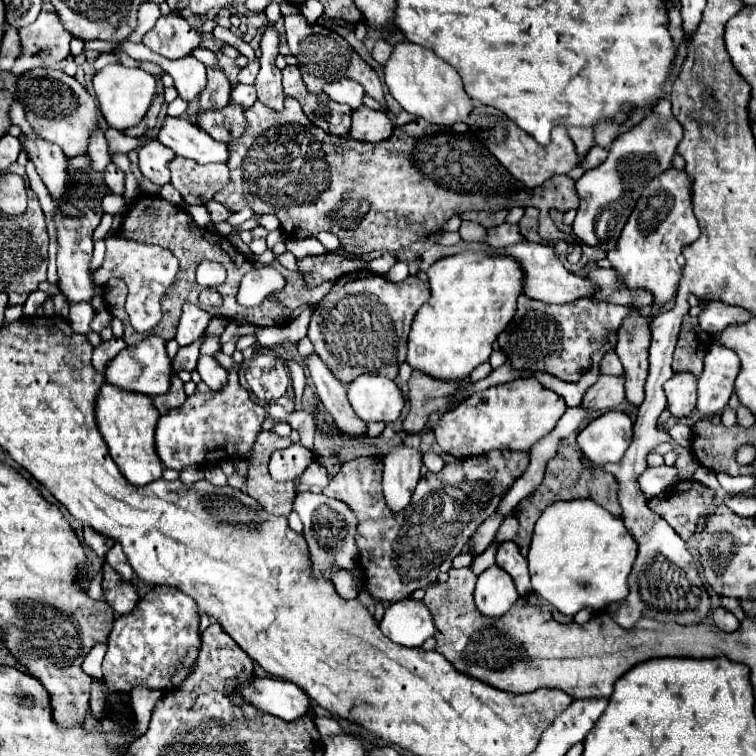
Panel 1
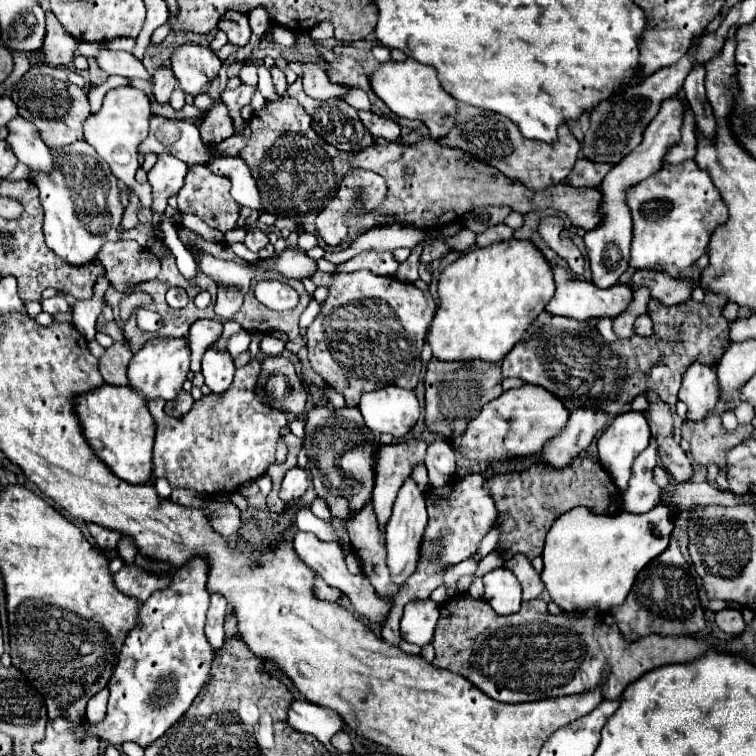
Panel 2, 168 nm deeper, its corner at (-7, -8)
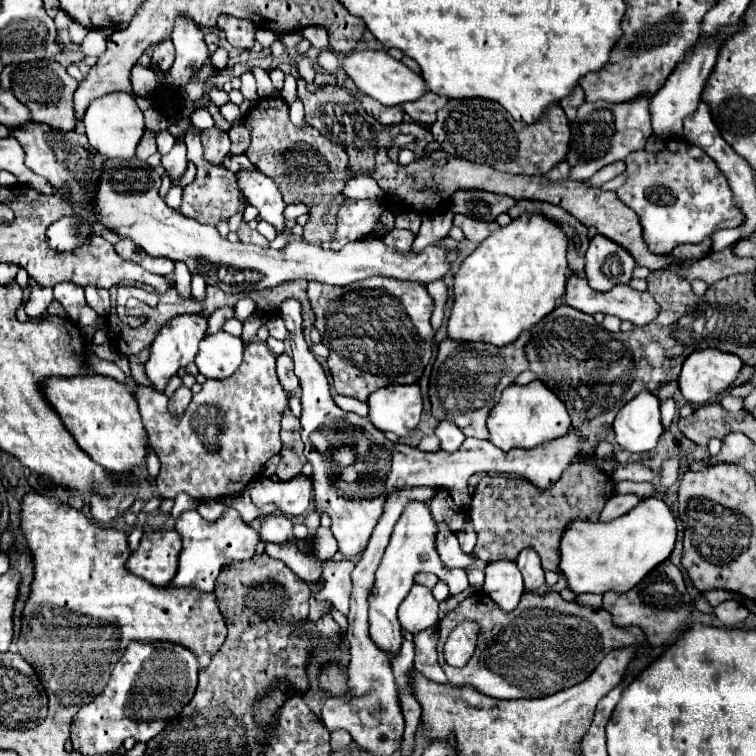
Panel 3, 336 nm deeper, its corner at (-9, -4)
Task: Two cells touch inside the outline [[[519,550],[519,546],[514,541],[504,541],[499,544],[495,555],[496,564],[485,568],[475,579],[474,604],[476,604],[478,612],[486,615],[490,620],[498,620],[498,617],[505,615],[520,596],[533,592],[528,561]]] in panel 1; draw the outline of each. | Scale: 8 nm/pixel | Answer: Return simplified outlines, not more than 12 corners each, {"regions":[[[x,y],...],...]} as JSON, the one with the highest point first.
{"regions":[[[514,541],[496,551],[520,596],[532,594],[528,561]],[[498,565],[475,579],[474,604],[498,620],[519,600]]]}

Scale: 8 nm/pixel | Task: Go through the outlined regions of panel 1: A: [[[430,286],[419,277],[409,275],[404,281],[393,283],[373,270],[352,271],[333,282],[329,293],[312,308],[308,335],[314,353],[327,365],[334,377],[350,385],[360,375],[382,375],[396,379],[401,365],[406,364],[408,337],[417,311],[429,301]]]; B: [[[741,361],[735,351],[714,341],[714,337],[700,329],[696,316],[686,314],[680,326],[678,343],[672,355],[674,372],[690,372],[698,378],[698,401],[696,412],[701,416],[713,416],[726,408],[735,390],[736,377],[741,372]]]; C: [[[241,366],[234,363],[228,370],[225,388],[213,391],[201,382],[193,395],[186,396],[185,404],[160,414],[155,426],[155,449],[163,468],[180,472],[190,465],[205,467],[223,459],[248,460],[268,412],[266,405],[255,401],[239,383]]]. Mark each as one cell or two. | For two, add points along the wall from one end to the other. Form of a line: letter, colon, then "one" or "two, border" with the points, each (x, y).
A: one
B: two, border (713, 340), (703, 357), (703, 368), (698, 378)
C: one

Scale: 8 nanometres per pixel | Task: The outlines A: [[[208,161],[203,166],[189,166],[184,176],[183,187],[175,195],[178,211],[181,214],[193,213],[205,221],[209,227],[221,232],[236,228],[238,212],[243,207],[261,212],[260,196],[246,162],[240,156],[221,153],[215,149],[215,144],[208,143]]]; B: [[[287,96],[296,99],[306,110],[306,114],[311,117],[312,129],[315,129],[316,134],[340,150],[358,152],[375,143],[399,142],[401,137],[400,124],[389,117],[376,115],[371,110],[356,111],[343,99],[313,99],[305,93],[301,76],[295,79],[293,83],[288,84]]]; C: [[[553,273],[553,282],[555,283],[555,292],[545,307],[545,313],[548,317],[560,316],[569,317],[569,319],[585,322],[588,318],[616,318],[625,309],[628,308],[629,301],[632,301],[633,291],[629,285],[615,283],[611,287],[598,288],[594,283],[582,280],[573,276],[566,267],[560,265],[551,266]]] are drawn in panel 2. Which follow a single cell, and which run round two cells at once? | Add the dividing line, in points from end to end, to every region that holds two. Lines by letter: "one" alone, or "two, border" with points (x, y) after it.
A: two, border (203, 166), (213, 173), (224, 175), (228, 179), (230, 182), (230, 194), (241, 205)
B: two, border (358, 111), (359, 120), (375, 142)
C: one

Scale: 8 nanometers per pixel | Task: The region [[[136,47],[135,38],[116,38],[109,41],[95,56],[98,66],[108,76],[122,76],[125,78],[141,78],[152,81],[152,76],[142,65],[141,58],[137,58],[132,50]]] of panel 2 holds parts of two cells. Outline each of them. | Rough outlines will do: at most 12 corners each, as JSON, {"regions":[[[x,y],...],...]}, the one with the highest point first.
{"regions":[[[116,38],[103,47],[132,53],[135,38]],[[102,47],[95,56],[108,76],[152,81],[141,58]]]}

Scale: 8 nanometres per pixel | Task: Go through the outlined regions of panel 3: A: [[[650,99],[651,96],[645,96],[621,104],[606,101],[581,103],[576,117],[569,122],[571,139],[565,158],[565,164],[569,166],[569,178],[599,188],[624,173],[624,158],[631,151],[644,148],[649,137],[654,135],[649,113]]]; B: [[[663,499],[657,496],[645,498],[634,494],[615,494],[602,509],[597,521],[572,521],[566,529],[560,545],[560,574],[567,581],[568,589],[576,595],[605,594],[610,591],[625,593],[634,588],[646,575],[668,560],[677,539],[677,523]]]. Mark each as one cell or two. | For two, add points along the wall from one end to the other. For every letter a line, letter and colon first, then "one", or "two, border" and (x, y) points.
A: two, border (622, 160), (617, 160), (600, 168), (584, 181)
B: two, border (640, 498), (623, 514), (609, 521), (599, 520)

